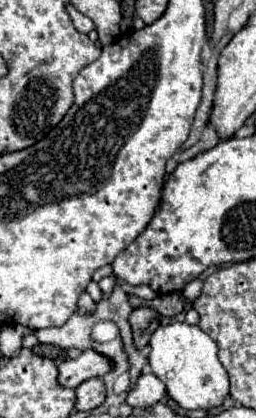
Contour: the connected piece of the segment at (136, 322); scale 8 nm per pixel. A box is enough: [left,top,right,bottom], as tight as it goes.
[130,308,160,350]

